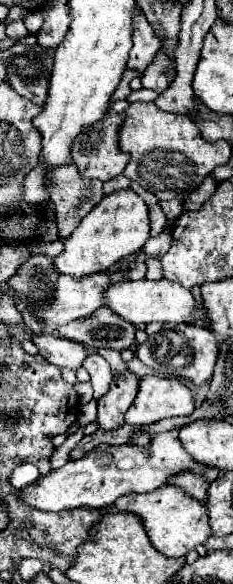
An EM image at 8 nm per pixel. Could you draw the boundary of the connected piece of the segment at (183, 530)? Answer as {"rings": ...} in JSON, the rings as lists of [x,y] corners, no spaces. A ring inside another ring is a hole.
{"rings":[[[166,484],[150,494],[128,494],[116,500],[114,508],[118,512],[130,512],[136,514],[142,520],[142,526],[152,542],[152,546],[162,552],[168,558],[186,556],[190,550],[194,550],[198,544],[204,544],[210,536],[208,526],[208,514],[206,506],[190,496],[186,496],[178,486]]]}

